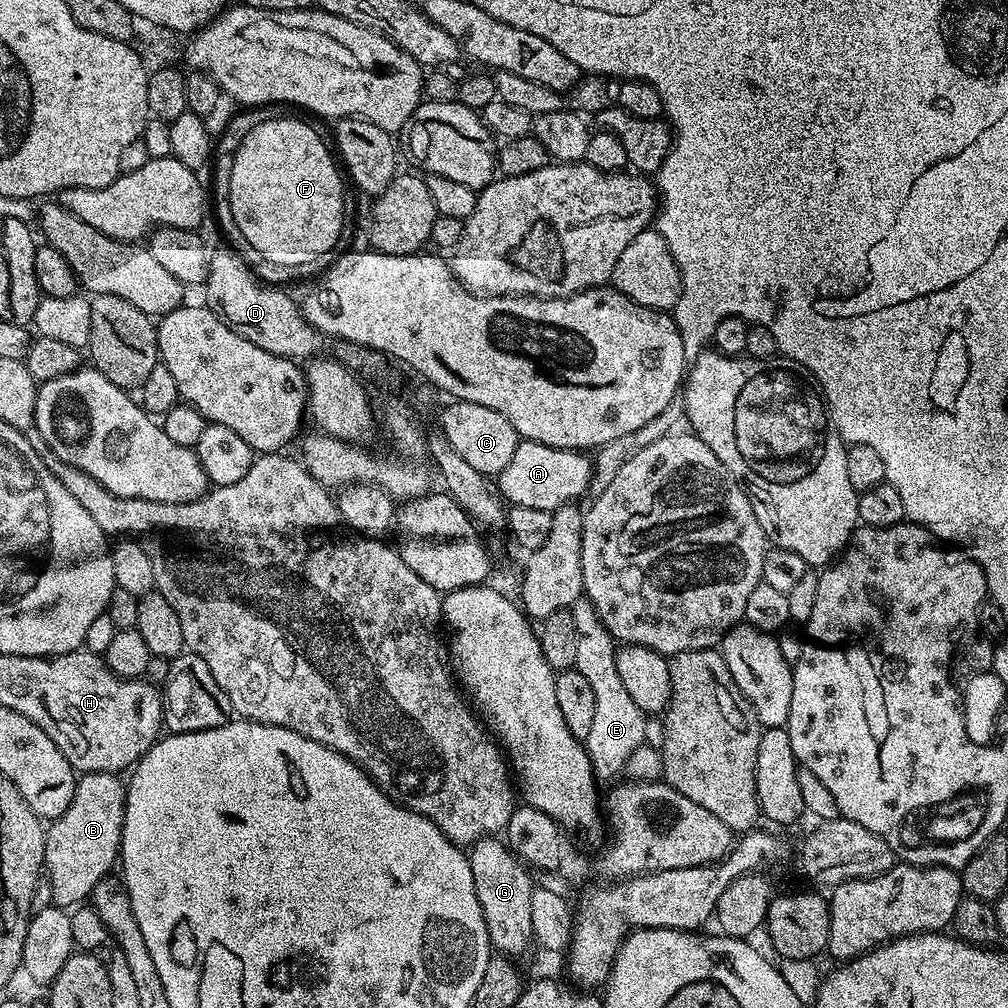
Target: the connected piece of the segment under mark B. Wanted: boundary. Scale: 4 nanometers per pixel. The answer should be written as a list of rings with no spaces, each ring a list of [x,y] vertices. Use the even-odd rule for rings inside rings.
[[[86,772],[77,779],[76,789],[74,790],[74,798],[72,804],[57,820],[51,821],[47,825],[44,833],[44,872],[50,880],[50,887],[53,891],[52,903],[55,907],[71,910],[77,906],[83,905],[89,899],[94,890],[94,886],[98,886],[98,882],[102,882],[104,877],[113,871],[112,867],[117,867],[118,857],[120,854],[120,839],[122,838],[122,830],[124,829],[124,793],[126,784],[123,779],[115,772]]]

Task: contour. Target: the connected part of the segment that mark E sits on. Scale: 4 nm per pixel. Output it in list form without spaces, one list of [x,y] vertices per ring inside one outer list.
[[[580,597],[572,605],[572,617],[577,631],[576,669],[585,675],[593,687],[597,708],[594,709],[593,725],[584,741],[588,757],[591,758],[592,770],[597,779],[604,780],[619,774],[638,747],[645,743],[646,714],[635,705],[634,698],[626,691],[622,678],[618,675],[615,656],[616,644],[598,618],[598,612],[587,597]]]

